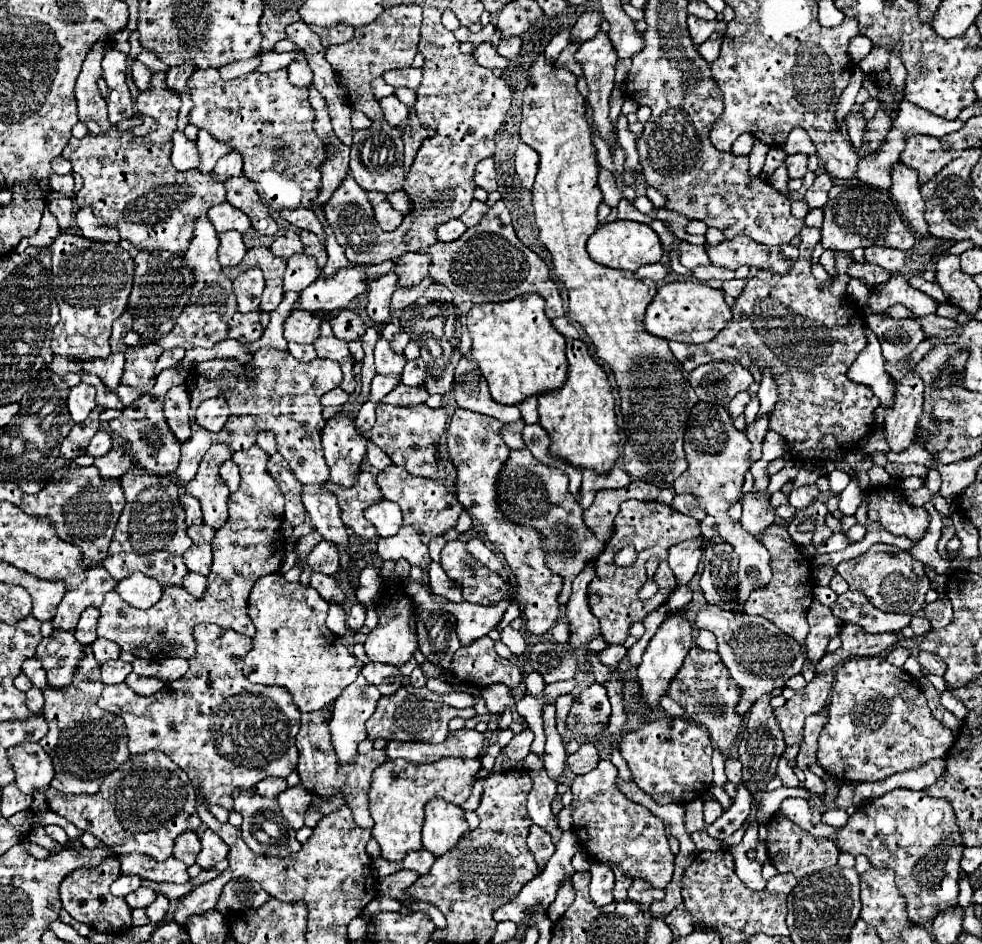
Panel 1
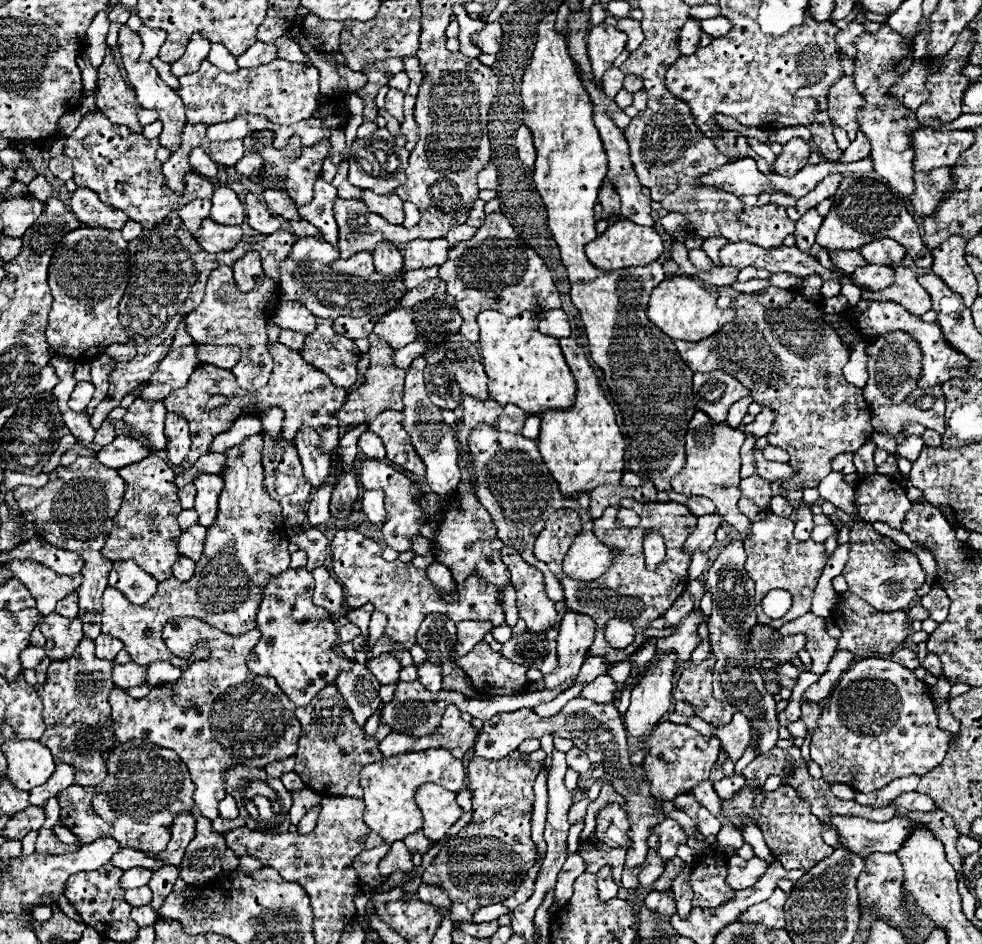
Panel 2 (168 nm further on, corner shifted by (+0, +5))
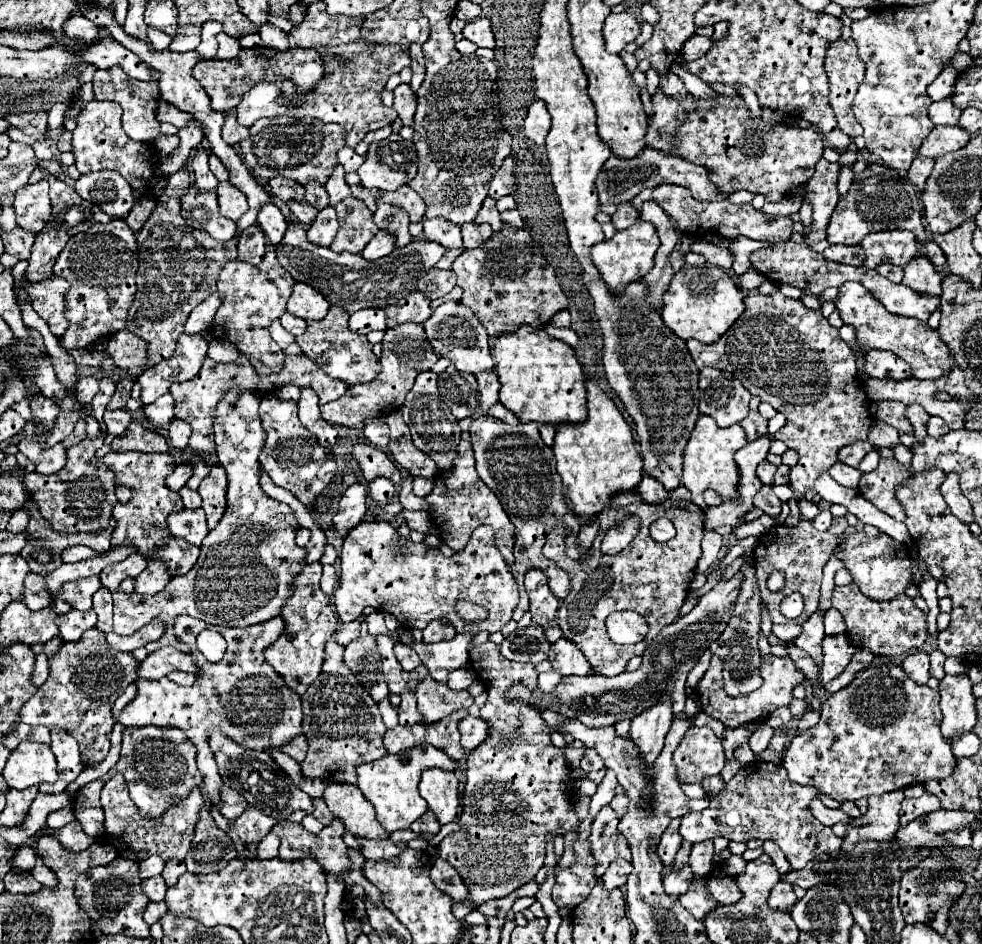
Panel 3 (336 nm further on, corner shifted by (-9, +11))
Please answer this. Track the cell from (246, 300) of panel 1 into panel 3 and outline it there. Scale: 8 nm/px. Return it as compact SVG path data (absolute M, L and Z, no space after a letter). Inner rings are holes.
M257 224L249 226L239 236L239 260L257 266L265 256L265 246L267 246L267 242L265 242L263 230Z

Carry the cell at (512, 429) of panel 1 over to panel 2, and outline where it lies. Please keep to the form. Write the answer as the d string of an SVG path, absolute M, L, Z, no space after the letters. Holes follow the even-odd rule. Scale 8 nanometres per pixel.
M512 404L504 406L498 422L496 422L496 430L500 432L520 432L526 420L526 412L522 408L516 408Z

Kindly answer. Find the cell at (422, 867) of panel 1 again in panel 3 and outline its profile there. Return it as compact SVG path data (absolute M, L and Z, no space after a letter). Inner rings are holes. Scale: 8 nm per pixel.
M427 810L417 822L413 822L411 824L411 830L415 832L415 834L437 834L439 830L441 830L441 824L437 822L437 818L435 818L435 814L431 812L431 810Z

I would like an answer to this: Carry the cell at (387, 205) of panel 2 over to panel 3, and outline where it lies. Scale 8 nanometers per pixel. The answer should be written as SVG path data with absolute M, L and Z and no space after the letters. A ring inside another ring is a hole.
M401 186L395 192L385 192L383 200L387 204L403 208L411 216L411 222L421 222L423 216L425 216L425 202L423 202L423 198L415 190L411 190L409 186Z

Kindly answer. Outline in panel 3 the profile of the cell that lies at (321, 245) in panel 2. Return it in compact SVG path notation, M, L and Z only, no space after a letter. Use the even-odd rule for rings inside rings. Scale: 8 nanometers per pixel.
M327 206L325 210L321 210L317 214L315 222L307 230L307 238L313 244L329 246L331 240L335 238L335 234L337 234L337 230L339 230L339 222L337 222L337 216L335 216L335 208Z

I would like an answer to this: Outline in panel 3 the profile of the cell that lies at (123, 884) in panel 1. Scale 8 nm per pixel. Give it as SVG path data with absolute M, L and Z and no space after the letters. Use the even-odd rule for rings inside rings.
M149 856L147 860L139 862L139 876L145 880L145 878L151 878L155 874L161 874L163 866L165 866L165 862L161 856Z

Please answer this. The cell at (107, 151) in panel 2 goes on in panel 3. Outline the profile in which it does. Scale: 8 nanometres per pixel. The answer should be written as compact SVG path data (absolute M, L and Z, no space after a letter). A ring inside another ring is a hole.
M93 100L85 104L73 132L73 154L77 158L75 166L81 174L95 170L117 170L131 184L131 188L143 196L153 196L155 186L161 180L157 172L159 156L155 148L149 142L135 142L127 138L121 128L121 106L117 106L117 102Z

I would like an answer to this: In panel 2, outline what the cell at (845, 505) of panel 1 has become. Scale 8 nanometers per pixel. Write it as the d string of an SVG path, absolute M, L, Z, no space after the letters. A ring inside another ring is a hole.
M854 520L850 530L850 558L844 566L842 576L848 582L848 590L862 600L866 600L870 606L874 606L878 612L894 612L894 610L906 610L910 604L916 602L916 590L924 584L926 574L918 562L918 558L900 548L890 538L878 534L872 524L864 520Z

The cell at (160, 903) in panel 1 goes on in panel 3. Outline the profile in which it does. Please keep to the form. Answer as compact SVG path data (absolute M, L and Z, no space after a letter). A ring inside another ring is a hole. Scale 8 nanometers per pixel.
M179 858L167 860L165 870L163 870L163 878L165 878L167 886L177 884L177 878L179 878L183 872L185 872L185 862L183 862L183 860L179 860Z

